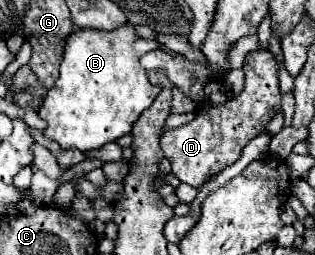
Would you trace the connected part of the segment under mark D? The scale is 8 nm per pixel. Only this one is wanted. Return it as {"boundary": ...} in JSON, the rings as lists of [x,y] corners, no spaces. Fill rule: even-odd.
{"boundary":[[[255,50],[247,56],[245,72],[245,90],[231,98],[225,106],[203,108],[195,120],[165,130],[161,136],[161,148],[165,158],[171,162],[173,174],[191,186],[203,186],[205,180],[225,166],[231,166],[241,156],[241,150],[249,140],[259,136],[267,122],[281,112],[281,92],[279,92],[279,62],[269,50]]]}

